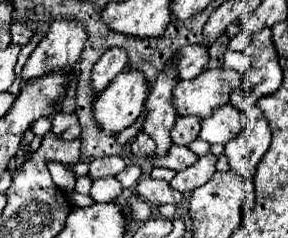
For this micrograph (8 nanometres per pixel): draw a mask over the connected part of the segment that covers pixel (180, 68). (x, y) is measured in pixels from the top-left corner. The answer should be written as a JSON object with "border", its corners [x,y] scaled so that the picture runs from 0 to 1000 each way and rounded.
{"border":[[[653,189],[646,206],[625,206],[611,231],[611,256],[597,273],[604,298],[618,298],[618,332],[674,332],[701,307],[701,290],[722,265],[722,206],[701,206],[701,189]]]}

